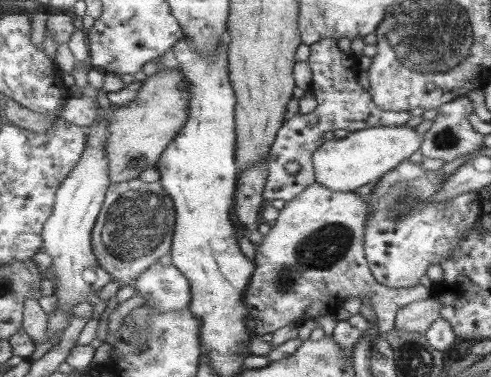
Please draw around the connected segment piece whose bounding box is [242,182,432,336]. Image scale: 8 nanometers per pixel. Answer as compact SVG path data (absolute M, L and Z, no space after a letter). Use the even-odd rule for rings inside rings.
M313 184L280 210L275 226L257 246L257 270L245 289L243 302L256 323L257 336L277 332L284 326L301 326L307 320L335 315L347 296L369 299L377 314L382 335L395 329L395 316L405 306L427 300L432 289L383 286L372 273L365 252L369 200L357 192L333 192Z

